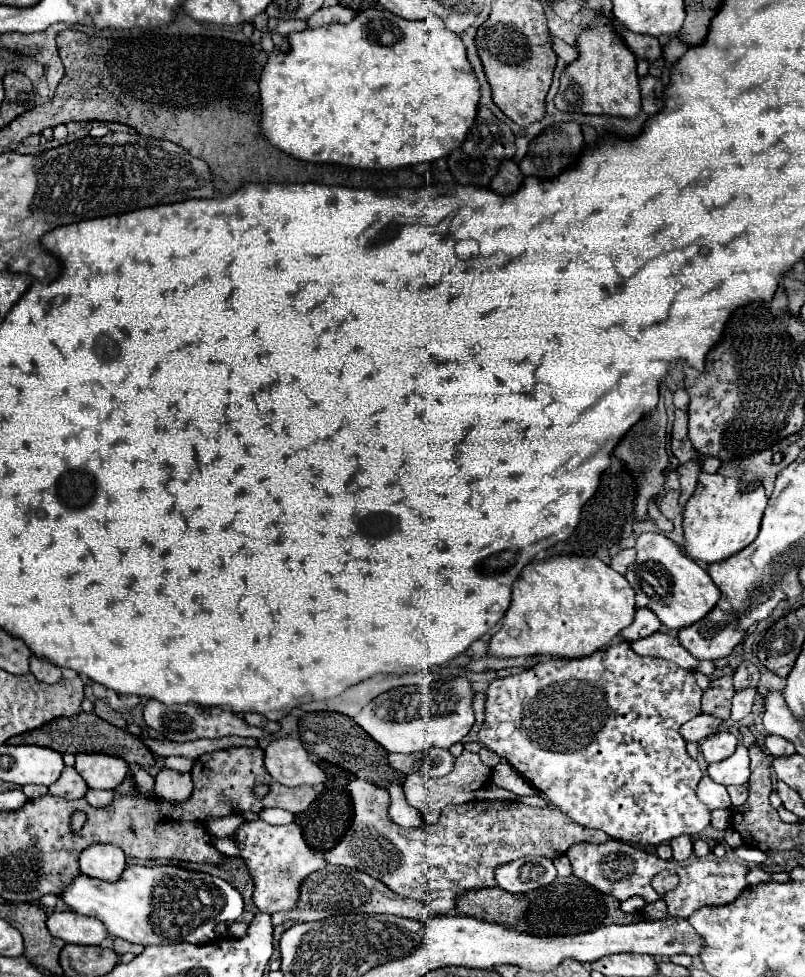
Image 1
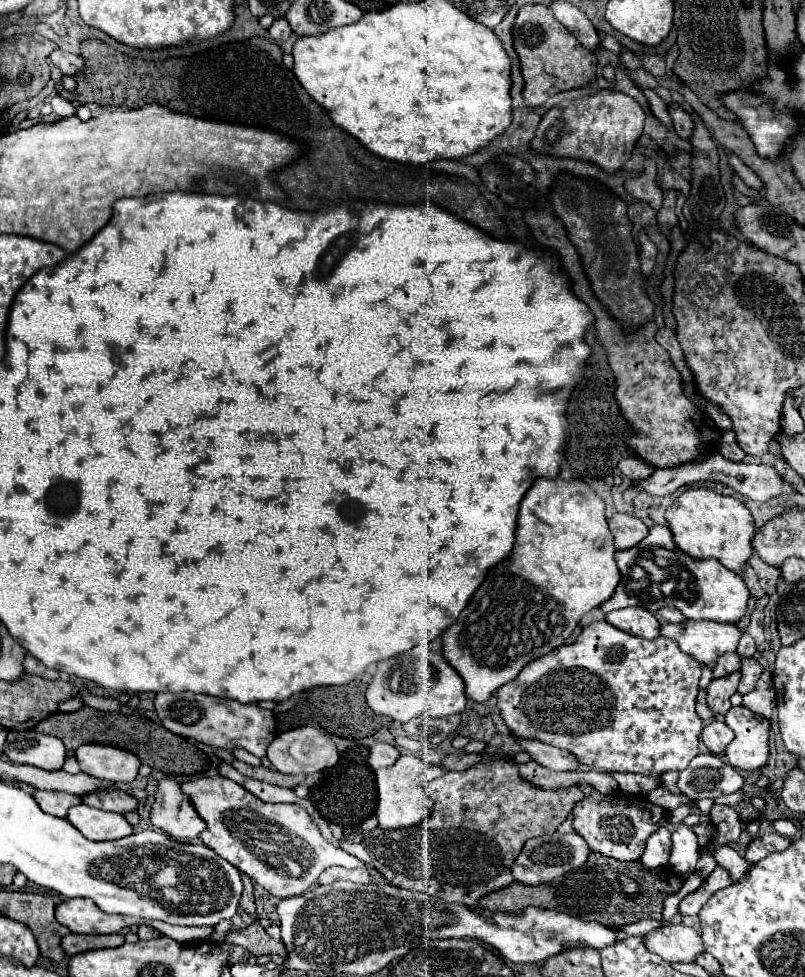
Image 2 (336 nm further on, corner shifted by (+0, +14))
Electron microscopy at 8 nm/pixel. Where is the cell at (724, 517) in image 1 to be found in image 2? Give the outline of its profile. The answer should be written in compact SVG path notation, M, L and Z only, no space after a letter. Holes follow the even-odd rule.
M688 488L666 510L666 520L678 548L692 558L716 558L728 570L738 572L752 556L756 524L748 506L734 496L722 496L708 488Z

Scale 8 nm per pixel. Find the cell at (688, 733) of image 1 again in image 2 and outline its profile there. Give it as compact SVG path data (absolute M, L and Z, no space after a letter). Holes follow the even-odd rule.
M734 672L730 676L710 682L706 702L716 714L726 714L730 710L730 696L736 692L738 680L740 680L740 672Z

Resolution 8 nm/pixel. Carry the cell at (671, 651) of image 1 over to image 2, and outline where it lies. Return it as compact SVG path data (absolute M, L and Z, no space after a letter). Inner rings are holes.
M622 608L606 614L606 622L616 626L618 630L630 632L632 636L640 638L654 638L660 636L660 624L652 612L646 608Z

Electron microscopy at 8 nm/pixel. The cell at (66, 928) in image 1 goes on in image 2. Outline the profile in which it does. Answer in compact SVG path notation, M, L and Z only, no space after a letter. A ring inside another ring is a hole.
M86 898L64 900L56 906L56 920L74 934L116 934L142 920L128 916L110 916Z

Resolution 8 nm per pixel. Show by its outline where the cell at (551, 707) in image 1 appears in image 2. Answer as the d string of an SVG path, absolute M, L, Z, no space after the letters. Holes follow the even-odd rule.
M600 620L584 626L572 644L562 644L530 662L512 682L498 688L496 696L502 718L512 732L568 750L584 768L662 776L670 770L684 770L698 754L698 738L704 728L694 712L698 680L698 660L684 654L670 638L638 638Z

